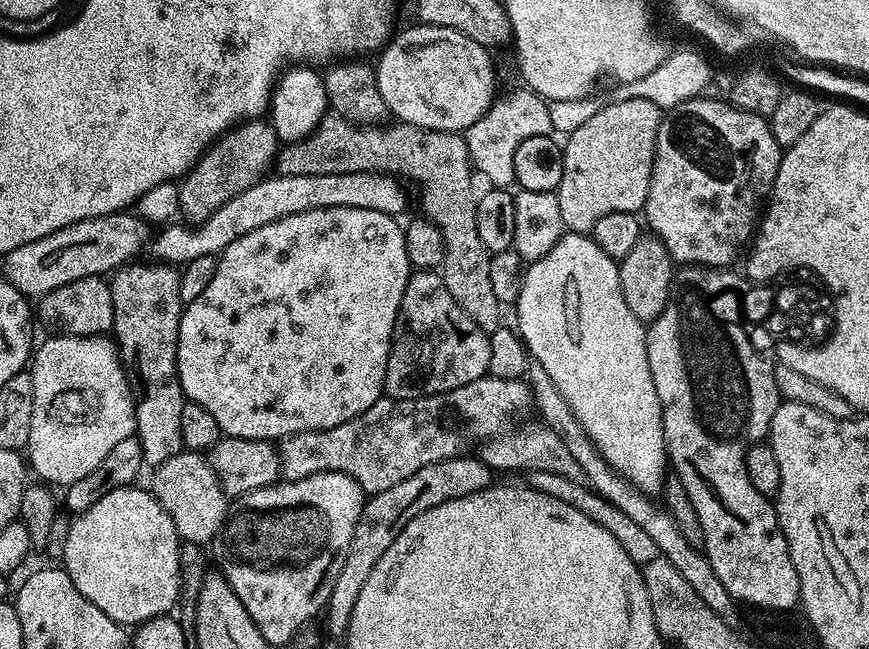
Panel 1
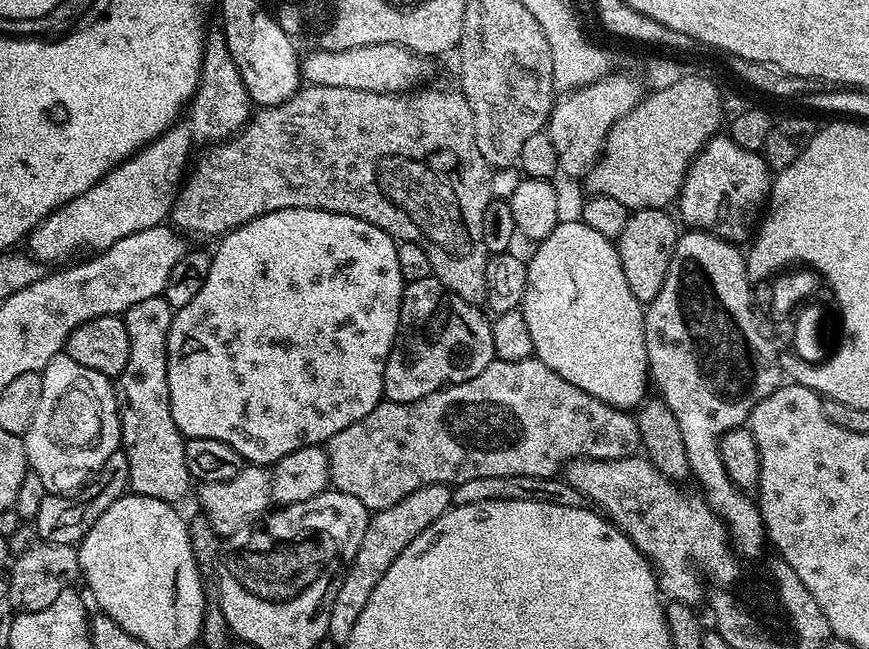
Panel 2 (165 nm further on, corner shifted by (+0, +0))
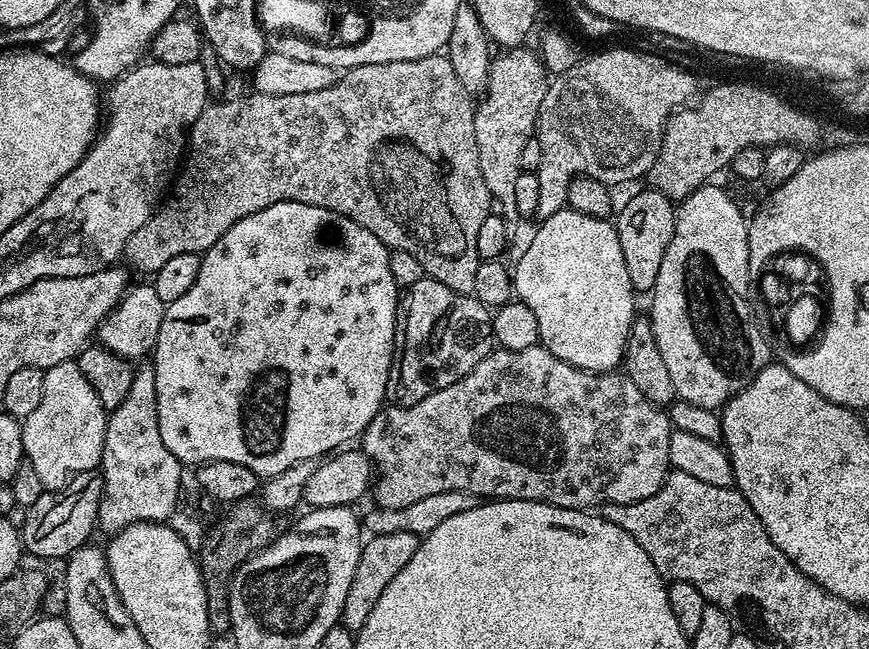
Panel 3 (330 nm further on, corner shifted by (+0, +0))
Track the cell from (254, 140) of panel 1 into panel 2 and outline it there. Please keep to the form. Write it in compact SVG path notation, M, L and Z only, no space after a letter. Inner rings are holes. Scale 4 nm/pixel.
M209 31L205 35L200 84L186 112L193 141L197 145L204 144L203 146L218 144L235 136L247 124L249 116L254 111L252 99L248 97L248 91L242 82L242 74L238 66L234 66L234 58L230 58L230 50L224 41L223 31L215 31Z

